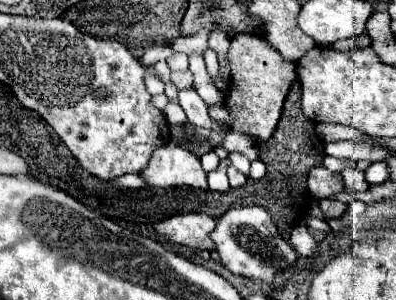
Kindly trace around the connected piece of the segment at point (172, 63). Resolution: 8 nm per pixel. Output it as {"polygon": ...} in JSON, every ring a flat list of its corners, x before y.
{"polygon":[[174,53,172,57,166,59,166,63,168,63,168,67,172,71,184,71,184,69,188,69,188,57,184,53]]}

